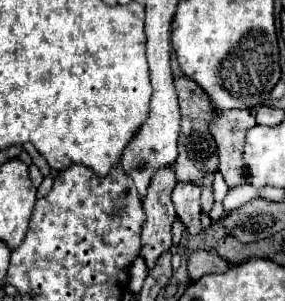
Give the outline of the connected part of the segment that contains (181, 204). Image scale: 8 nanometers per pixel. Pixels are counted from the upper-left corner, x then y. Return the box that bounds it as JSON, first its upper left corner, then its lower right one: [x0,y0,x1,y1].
[173,184,201,234]

